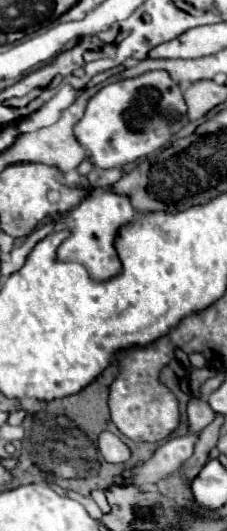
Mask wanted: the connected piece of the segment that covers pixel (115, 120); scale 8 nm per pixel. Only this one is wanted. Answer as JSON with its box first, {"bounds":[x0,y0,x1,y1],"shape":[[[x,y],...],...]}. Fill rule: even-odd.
{"bounds":[74,71,186,169],"shape":[[[150,71],[136,79],[102,87],[88,101],[84,117],[74,127],[74,135],[88,151],[94,167],[110,169],[122,167],[166,147],[170,137],[176,135],[186,123],[186,103],[178,83],[174,83],[166,71]]]}

